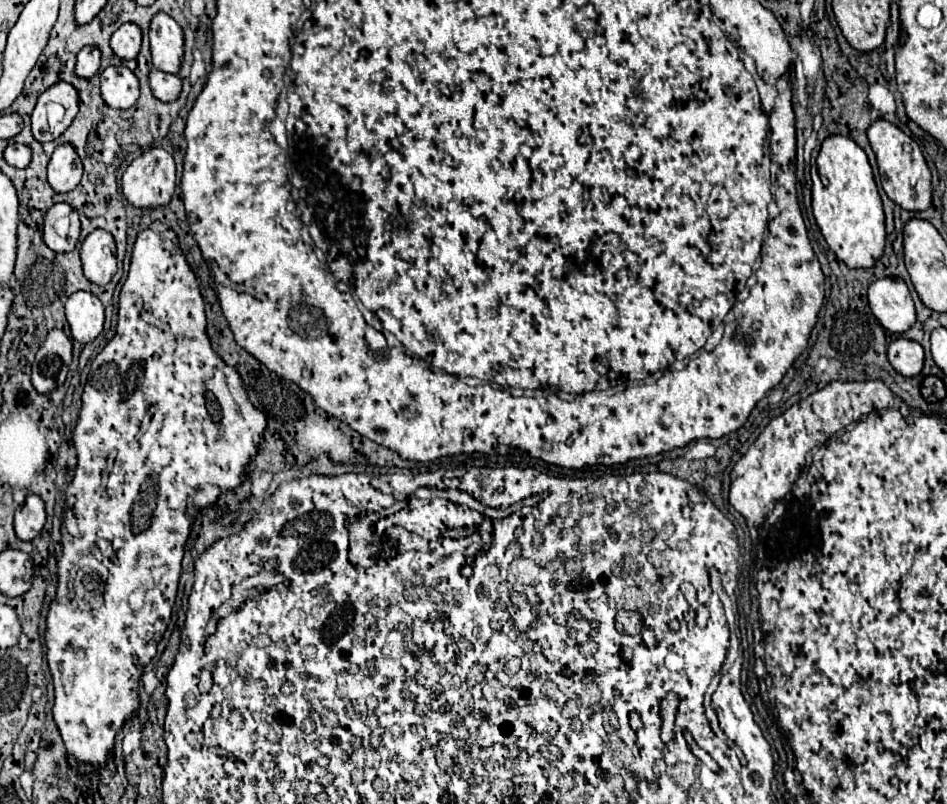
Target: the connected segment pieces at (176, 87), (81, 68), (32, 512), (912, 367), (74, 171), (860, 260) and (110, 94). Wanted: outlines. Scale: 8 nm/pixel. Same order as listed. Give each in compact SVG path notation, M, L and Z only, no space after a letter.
M160 70L150 72L150 86L158 100L174 102L182 92L182 80L176 74L166 74Z
M86 44L80 52L78 52L78 60L76 60L76 72L82 78L92 78L98 70L100 70L100 50L94 48L92 44Z
M36 494L26 496L24 504L18 506L14 516L16 536L20 540L34 540L40 534L44 522L46 522L46 512L44 512L42 498Z
M898 338L888 346L888 360L902 376L918 376L924 366L924 350L918 342Z
M60 144L48 164L48 182L56 192L68 192L82 178L82 162L72 144Z
M828 136L816 158L824 184L812 186L812 212L828 248L848 268L872 268L884 253L885 215L866 152L846 136Z
M110 66L100 76L102 98L110 108L126 110L136 104L140 96L140 84L136 74L126 66Z

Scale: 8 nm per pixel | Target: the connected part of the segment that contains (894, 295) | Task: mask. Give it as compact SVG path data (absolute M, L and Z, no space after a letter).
M882 278L872 282L868 288L868 306L890 334L902 334L916 322L914 302L904 280Z

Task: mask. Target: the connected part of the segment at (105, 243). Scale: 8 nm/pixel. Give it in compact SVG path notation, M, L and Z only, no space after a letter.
M94 230L86 236L80 248L84 276L94 284L108 284L116 274L116 242L110 232Z

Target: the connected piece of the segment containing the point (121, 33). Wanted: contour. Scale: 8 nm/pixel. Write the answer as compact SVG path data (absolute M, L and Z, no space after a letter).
M126 22L122 24L114 36L110 38L110 46L114 50L116 56L120 56L122 60L132 60L138 56L140 46L142 46L142 30L140 26L136 26L134 22Z

